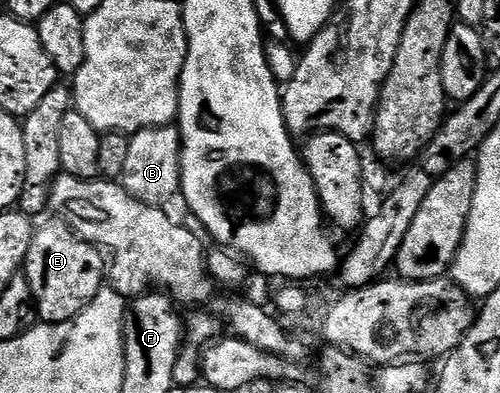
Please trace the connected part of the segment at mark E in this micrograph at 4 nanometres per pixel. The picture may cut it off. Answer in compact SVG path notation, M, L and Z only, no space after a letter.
M65 220L62 221L46 221L35 228L24 266L37 316L46 323L71 321L80 315L80 311L84 311L84 307L88 307L88 303L92 303L104 288L104 278L108 273L103 250L82 240Z

